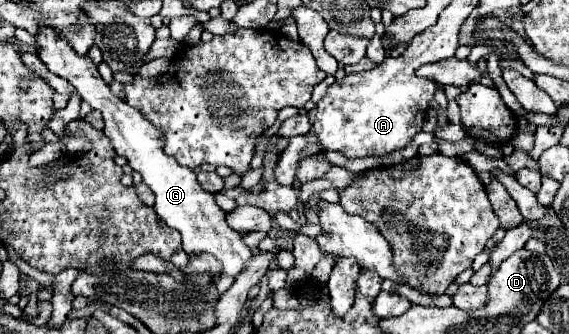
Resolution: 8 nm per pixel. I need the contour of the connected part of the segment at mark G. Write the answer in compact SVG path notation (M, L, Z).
M41 27L41 31L35 35L39 43L39 59L47 65L47 69L63 79L67 79L77 93L93 107L103 113L105 129L103 133L111 139L113 149L117 155L123 155L129 161L129 167L137 173L141 173L143 183L155 193L155 213L173 229L177 229L183 237L183 249L189 255L197 253L209 253L217 261L221 261L221 273L219 277L237 277L245 263L251 259L251 249L245 245L241 233L233 231L225 223L225 211L215 205L215 199L211 193L203 191L197 183L195 173L189 167L181 167L175 157L169 157L163 153L161 143L161 131L147 121L141 111L121 101L117 95L111 93L109 85L101 79L97 67L93 61L85 55L79 57L65 39L59 39L53 29Z

